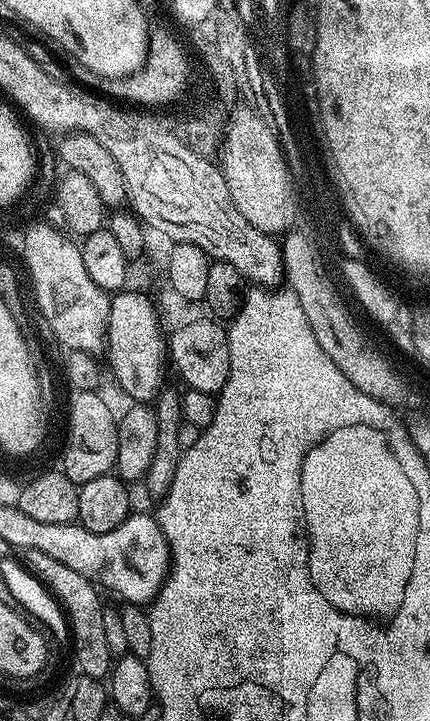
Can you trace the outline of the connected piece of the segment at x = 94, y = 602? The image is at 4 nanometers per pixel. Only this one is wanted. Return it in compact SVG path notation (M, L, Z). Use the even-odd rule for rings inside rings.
M42 550L24 552L22 563L42 581L44 587L55 596L64 609L64 615L68 617L70 645L72 644L72 652L76 655L76 664L80 667L79 675L88 676L91 680L103 681L111 673L114 657L110 646L106 646L106 626L102 626L102 614L106 604L105 601L100 601L101 593L97 585L82 578L82 574L70 570L70 566L65 566L63 562L42 554Z

